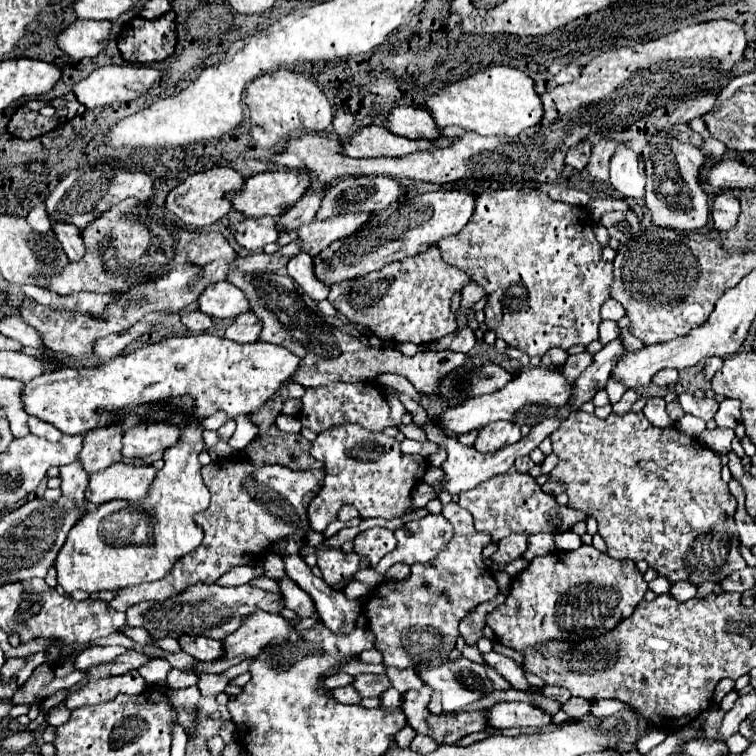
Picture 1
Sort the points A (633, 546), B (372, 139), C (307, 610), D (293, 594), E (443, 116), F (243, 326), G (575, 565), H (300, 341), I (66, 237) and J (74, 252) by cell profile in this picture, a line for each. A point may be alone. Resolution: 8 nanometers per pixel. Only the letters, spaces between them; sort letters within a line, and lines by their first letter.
A
B
C D
E
F
G
H
I J

